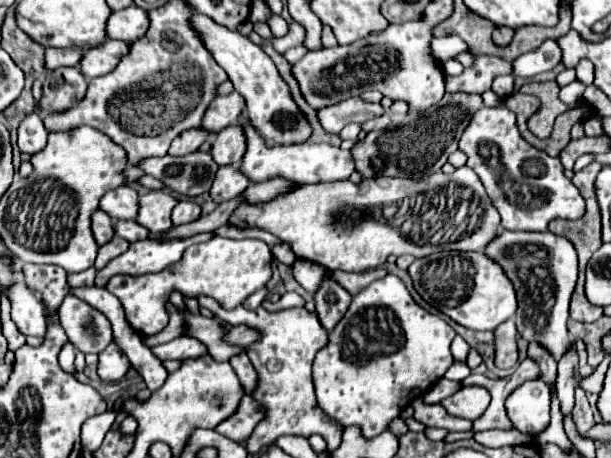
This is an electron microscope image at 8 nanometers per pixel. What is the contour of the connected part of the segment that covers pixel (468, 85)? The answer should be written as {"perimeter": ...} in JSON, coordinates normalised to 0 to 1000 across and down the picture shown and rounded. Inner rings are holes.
{"perimeter":[[[781,124],[774,133],[771,146],[764,146],[755,164],[741,168],[725,151],[728,164],[728,199],[732,203],[745,203],[745,199],[758,199],[758,203],[791,203],[797,194],[804,194],[804,177],[817,164],[830,164],[836,159],[836,138],[813,129],[813,124]]]}

